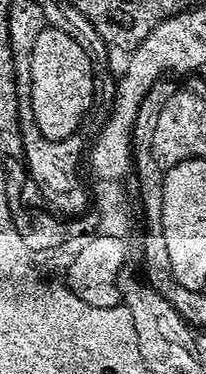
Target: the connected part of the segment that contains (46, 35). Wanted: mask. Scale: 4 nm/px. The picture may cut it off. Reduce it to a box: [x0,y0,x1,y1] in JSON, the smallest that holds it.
[25,28,95,140]

